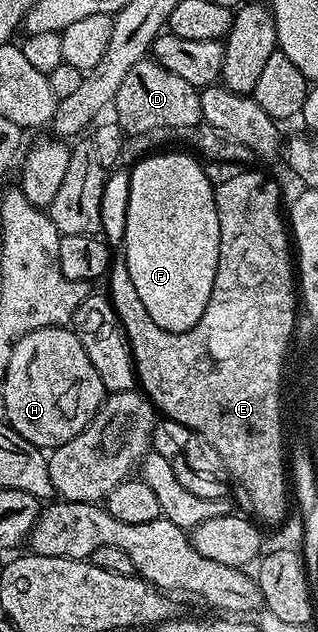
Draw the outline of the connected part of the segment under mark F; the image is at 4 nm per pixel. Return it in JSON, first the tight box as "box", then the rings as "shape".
{"box":[125,152,219,332],"shape":[[[161,152],[158,156],[149,156],[146,160],[139,161],[129,176],[129,201],[125,204],[125,265],[131,274],[131,282],[135,282],[135,294],[139,294],[143,310],[151,314],[151,322],[155,322],[155,326],[168,332],[186,332],[196,326],[199,318],[203,318],[203,310],[207,310],[211,290],[215,286],[215,270],[219,262],[219,214],[213,197],[215,184],[214,181],[209,181],[208,174],[201,169],[202,161],[194,156],[188,156],[185,152]]]}

